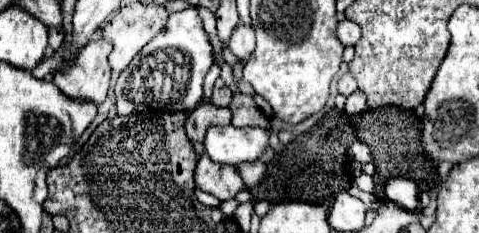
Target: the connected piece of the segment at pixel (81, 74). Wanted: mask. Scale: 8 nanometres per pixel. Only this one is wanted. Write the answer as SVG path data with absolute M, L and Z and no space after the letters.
M104 40L88 42L88 46L66 70L60 70L52 76L52 82L64 96L72 100L102 104L110 82L110 50L112 46Z

